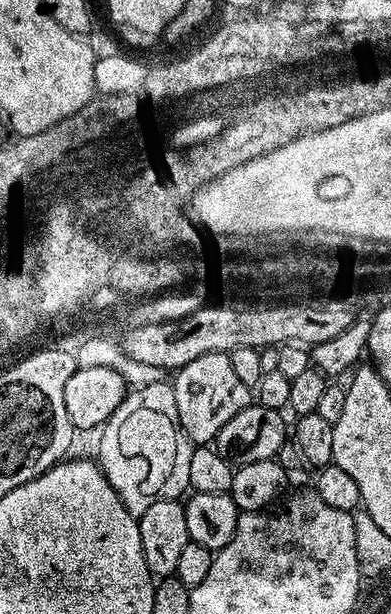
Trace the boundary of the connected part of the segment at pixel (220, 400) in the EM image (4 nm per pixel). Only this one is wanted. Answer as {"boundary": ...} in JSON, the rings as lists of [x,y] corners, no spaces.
{"boundary":[[[229,353],[204,354],[196,357],[173,375],[172,385],[176,396],[176,412],[186,437],[194,444],[210,444],[220,428],[236,416],[245,406],[251,405],[251,387],[236,377]]]}

